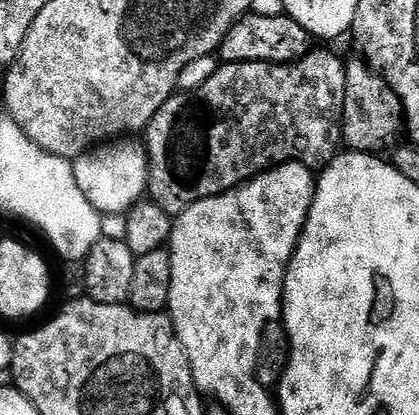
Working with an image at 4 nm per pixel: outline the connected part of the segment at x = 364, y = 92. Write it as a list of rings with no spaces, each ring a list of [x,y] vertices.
[[[367,61],[347,63],[348,75],[346,76],[346,100],[344,101],[344,125],[342,127],[342,142],[349,151],[357,154],[372,154],[380,152],[387,144],[388,138],[392,138],[400,130],[400,110],[402,114],[402,99],[381,75],[377,74]]]

